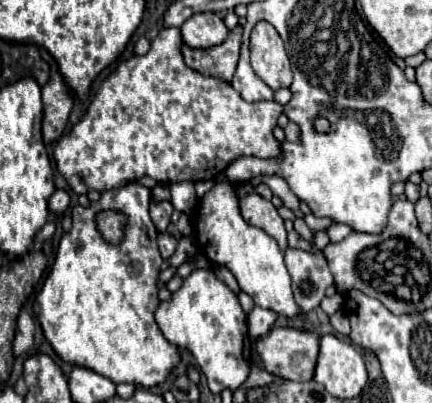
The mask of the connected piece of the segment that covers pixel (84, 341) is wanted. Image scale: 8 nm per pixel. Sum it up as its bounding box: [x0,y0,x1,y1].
[34,183,178,387]

